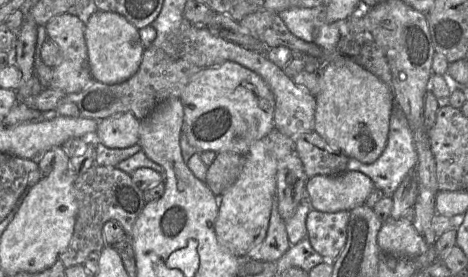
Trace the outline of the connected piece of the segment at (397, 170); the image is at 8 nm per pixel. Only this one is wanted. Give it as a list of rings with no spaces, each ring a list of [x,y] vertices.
[[[394,105],[389,120],[387,144],[380,157],[371,164],[364,164],[355,158],[349,158],[347,170],[360,172],[368,176],[375,187],[380,189],[386,197],[392,198],[405,176],[417,165],[417,151],[415,149],[414,137],[409,128],[408,121],[401,109]]]

